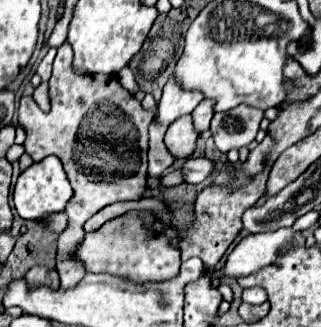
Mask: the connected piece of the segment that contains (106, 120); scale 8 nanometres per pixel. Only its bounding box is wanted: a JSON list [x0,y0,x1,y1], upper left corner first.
[18,42,154,290]

